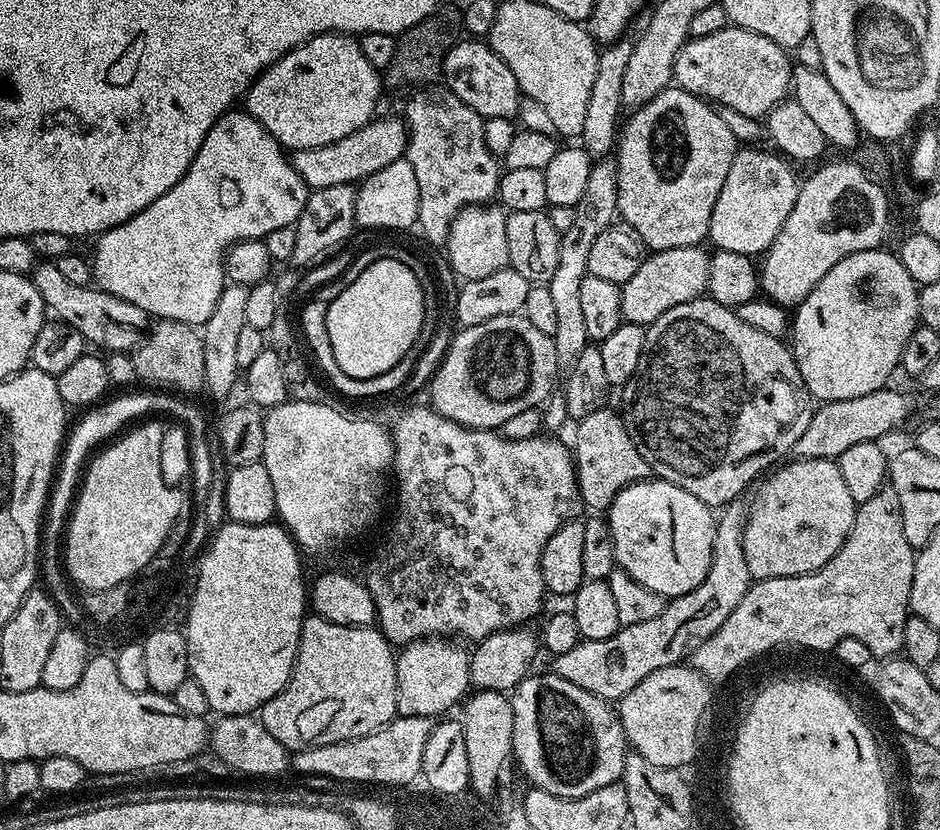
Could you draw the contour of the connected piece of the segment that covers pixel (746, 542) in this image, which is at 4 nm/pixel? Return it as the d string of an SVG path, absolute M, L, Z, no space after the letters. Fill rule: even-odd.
M789 459L760 486L760 493L750 500L742 538L746 566L750 566L753 581L805 576L826 566L846 542L858 507L854 498L850 498L850 490L842 479L842 470L838 470L836 460Z

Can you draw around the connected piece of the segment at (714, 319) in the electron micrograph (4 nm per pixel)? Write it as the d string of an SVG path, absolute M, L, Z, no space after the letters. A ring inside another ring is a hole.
M711 298L682 302L682 306L666 310L666 314L659 316L653 324L647 325L646 346L642 346L642 359L638 362L638 370L634 370L634 378L630 378L630 382L624 384L622 395L624 397L620 400L618 411L624 418L624 425L630 438L634 438L634 446L638 446L638 454L646 458L646 462L659 479L674 486L682 486L682 490L694 494L694 498L709 506L723 506L737 499L741 495L740 491L751 480L759 481L769 469L779 465L791 453L794 442L802 438L806 426L810 426L810 418L814 411L814 398L802 382L802 374L792 356L791 347L783 339L771 337L757 327L750 326L749 323L742 321L731 307L720 305Z

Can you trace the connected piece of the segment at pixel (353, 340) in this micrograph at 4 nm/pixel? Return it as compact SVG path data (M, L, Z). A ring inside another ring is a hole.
M394 260L376 261L368 266L362 274L355 278L354 282L350 282L348 286L336 297L327 301L328 313L326 314L326 330L330 334L330 346L334 350L334 358L338 362L338 366L350 378L358 378L359 380L369 380L375 376L381 376L387 372L391 372L392 367L402 359L403 355L410 350L416 339L419 338L419 330L422 329L423 318L423 290L418 278L414 274L414 270L410 266L403 265L402 262Z

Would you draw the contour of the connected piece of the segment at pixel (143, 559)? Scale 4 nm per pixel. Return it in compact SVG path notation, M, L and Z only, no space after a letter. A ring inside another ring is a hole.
M163 423L144 424L133 432L125 431L119 439L91 457L74 501L80 507L80 512L76 512L72 523L71 579L76 584L80 583L81 589L104 588L104 584L124 580L128 572L140 572L158 556L166 534L170 534L170 520L176 518L178 501L167 490L162 490L160 485L158 452L164 427Z

